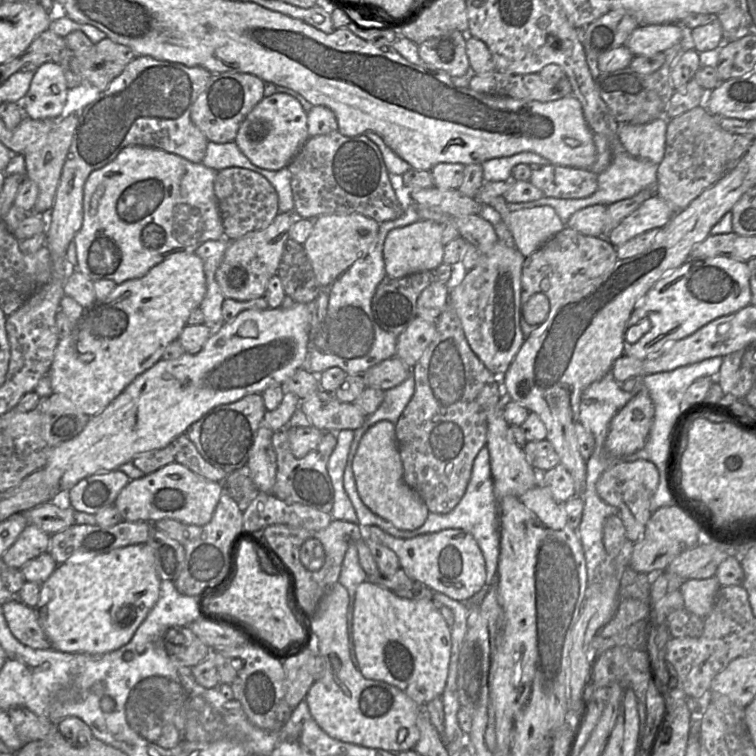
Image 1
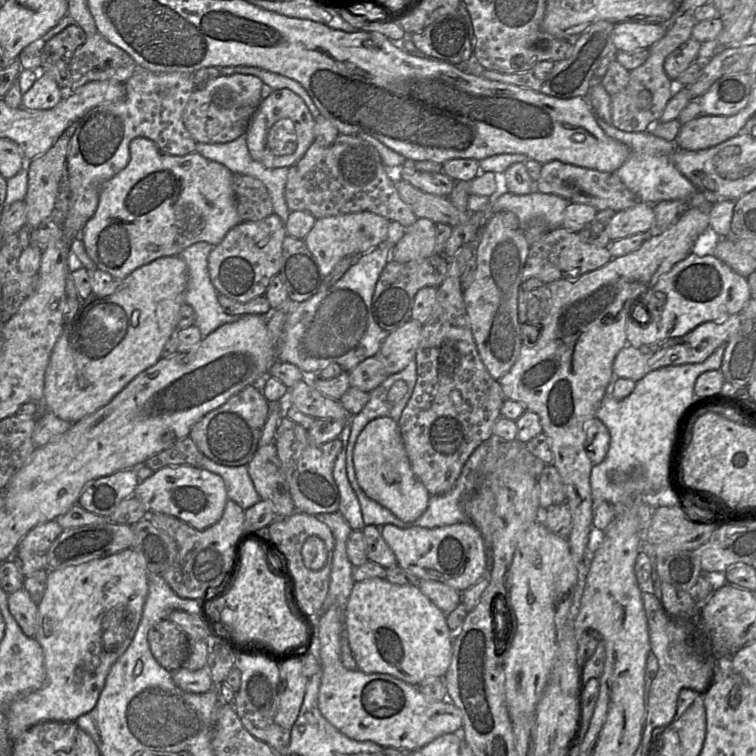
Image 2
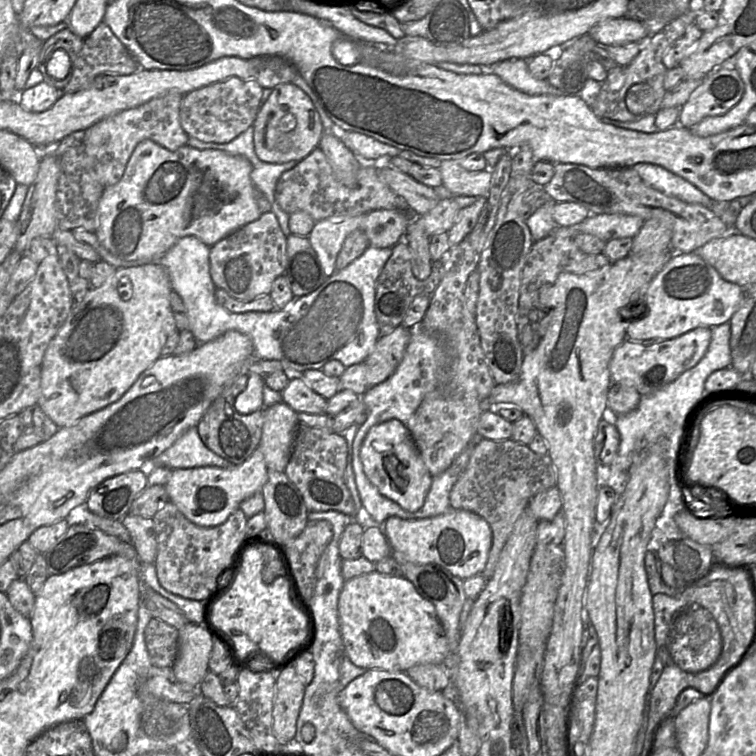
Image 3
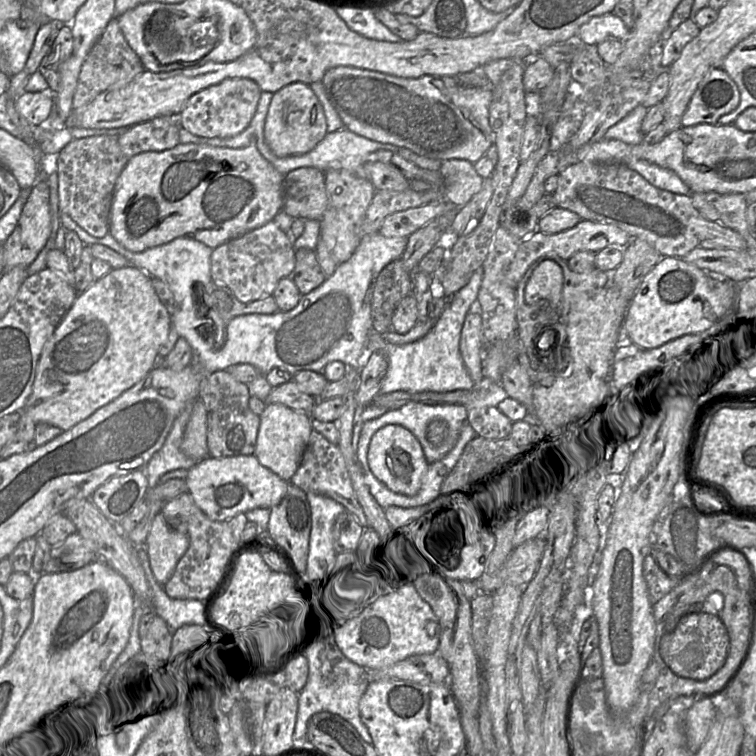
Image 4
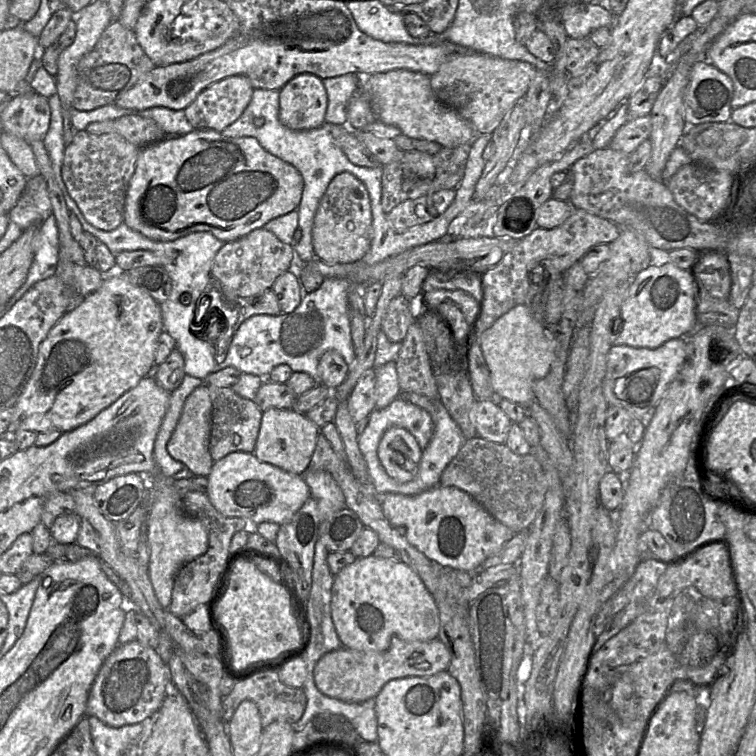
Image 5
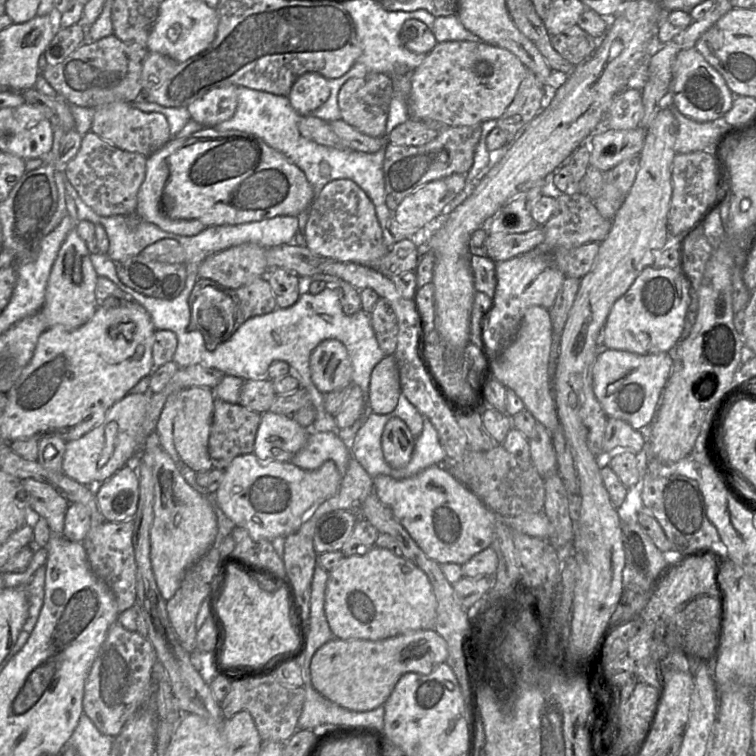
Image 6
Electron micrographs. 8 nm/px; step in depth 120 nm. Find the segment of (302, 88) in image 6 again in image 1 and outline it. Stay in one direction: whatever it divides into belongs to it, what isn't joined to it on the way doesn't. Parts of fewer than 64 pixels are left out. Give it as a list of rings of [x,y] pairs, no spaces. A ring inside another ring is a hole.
[[[276,92],[263,99],[241,123],[234,142],[254,165],[267,170],[287,167],[309,139],[307,113],[299,101],[285,93]]]

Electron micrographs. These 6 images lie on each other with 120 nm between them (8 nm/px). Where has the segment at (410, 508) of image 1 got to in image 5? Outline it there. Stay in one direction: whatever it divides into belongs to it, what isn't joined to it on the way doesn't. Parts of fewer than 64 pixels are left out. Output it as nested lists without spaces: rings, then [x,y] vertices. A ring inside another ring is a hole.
[[[404,428],[388,429],[379,442],[377,454],[388,476],[399,483],[413,480],[419,471],[422,449]]]

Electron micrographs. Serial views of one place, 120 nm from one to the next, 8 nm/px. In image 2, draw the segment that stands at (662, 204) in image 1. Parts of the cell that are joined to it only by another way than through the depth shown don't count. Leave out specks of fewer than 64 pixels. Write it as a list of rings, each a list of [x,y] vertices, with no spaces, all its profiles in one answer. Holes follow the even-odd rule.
[[[639,202],[633,207],[617,211],[609,221],[608,236],[612,241],[634,234],[650,233],[655,225],[653,205]]]

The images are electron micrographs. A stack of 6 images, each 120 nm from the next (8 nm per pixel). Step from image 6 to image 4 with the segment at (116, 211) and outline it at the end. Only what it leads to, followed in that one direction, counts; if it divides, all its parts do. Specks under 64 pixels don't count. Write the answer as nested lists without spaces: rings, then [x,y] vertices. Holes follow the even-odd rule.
[[[117,135],[73,138],[57,154],[59,212],[69,215],[94,237],[107,235],[115,185],[128,161],[120,148]]]

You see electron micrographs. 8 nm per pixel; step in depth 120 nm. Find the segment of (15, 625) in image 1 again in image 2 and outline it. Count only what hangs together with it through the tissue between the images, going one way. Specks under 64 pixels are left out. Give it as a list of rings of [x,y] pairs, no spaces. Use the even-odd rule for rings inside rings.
[[[21,588],[7,595],[8,609],[23,633],[35,638],[37,629],[37,605],[29,593]]]

